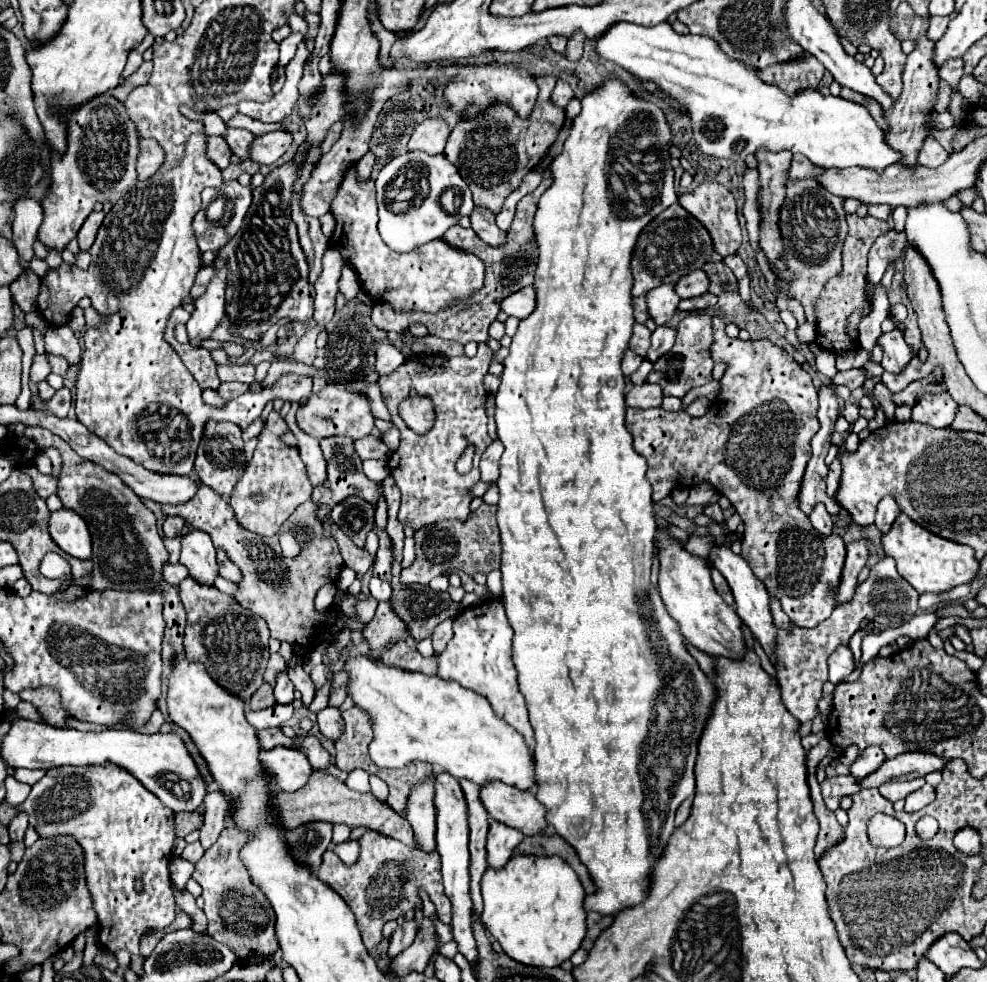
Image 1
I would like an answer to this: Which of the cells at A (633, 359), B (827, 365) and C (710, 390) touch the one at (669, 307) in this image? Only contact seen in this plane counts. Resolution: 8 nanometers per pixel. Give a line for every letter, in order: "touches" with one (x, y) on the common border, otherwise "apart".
A: apart
B: apart
C: apart

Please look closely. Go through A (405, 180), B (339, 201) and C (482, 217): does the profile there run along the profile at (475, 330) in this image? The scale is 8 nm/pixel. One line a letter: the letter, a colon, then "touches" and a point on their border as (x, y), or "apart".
A: touches (448, 229)
B: touches (451, 304)
C: touches (488, 243)

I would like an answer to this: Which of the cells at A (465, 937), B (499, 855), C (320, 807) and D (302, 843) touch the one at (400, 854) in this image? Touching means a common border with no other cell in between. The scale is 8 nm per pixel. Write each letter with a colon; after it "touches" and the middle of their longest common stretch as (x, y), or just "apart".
A: touches (442, 886)
B: apart
C: touches (394, 838)
D: touches (321, 858)

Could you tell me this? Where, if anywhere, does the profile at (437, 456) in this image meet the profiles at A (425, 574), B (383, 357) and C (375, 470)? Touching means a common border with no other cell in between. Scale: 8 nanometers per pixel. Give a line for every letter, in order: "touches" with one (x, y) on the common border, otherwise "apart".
A: touches (444, 520)
B: touches (394, 371)
C: touches (388, 467)

